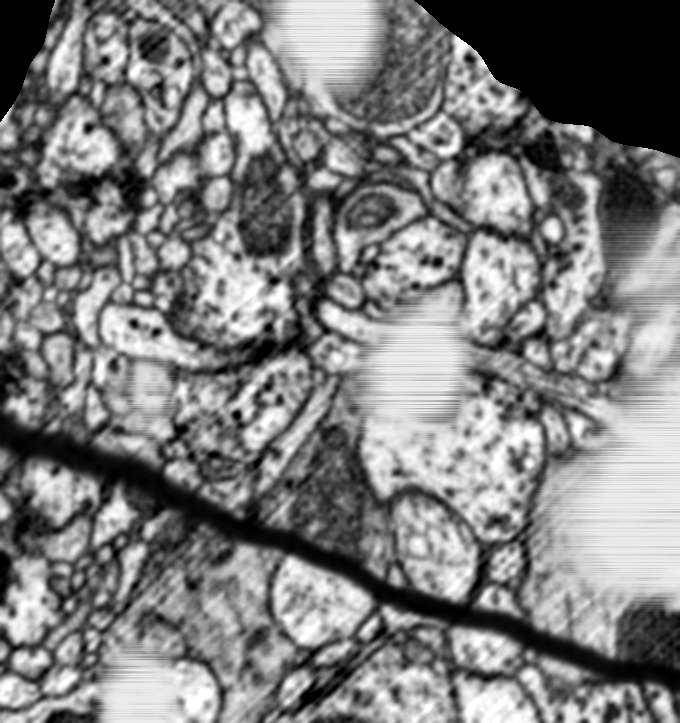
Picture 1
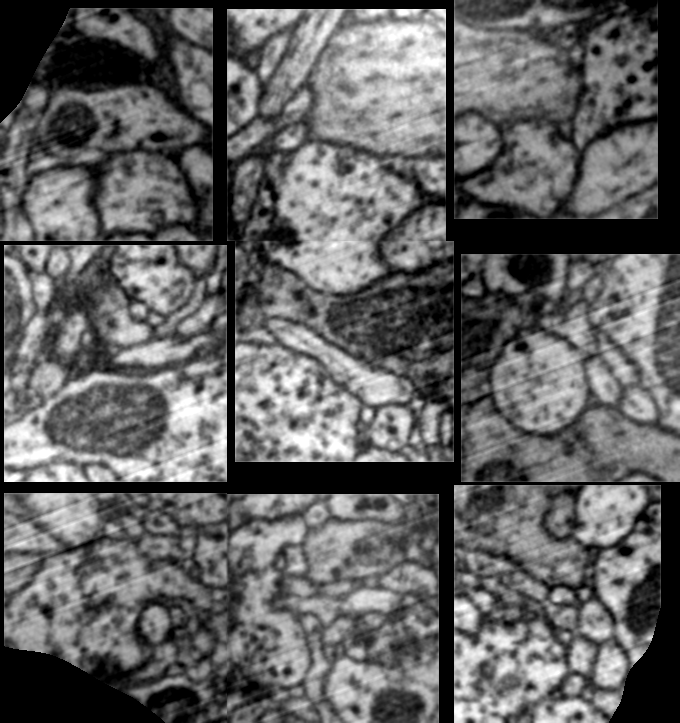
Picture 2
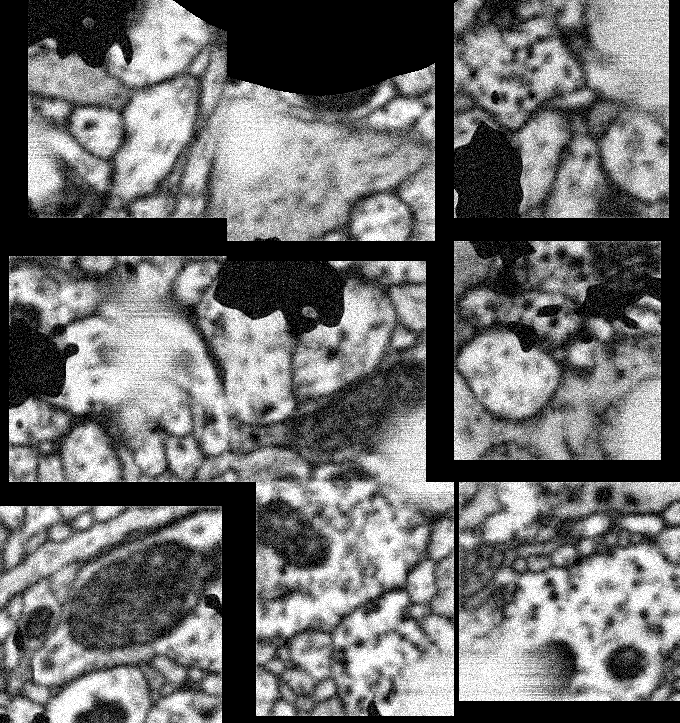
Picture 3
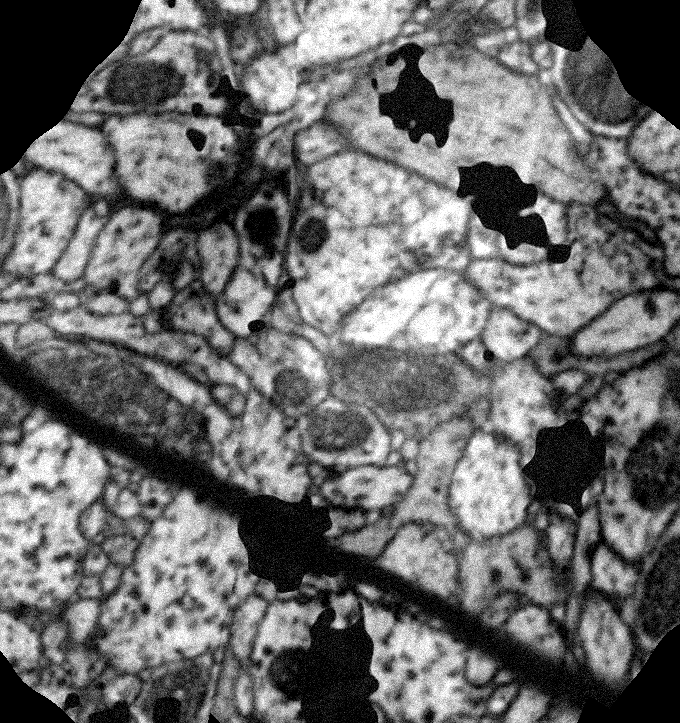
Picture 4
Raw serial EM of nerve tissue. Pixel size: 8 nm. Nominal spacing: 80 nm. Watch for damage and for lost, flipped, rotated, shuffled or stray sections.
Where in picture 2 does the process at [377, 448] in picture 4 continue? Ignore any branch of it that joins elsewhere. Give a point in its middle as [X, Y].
[376, 387]

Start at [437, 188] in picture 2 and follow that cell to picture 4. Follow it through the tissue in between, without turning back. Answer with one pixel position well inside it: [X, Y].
[482, 240]

